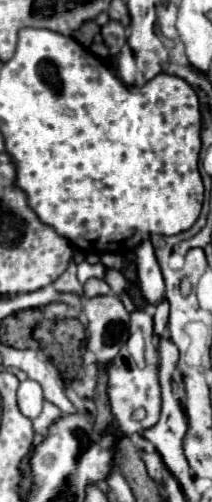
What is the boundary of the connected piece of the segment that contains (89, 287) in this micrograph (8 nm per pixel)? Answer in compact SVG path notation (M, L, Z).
M89 278L83 286L83 296L93 298L93 296L101 296L101 294L111 294L111 288L107 286L107 282L99 280L99 278Z

